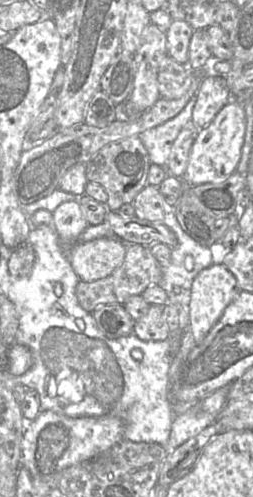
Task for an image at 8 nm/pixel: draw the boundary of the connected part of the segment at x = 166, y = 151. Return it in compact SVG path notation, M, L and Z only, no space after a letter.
M193 96L175 117L138 135L152 164L157 164L167 170L171 146L182 127L192 120L195 103L196 96Z

